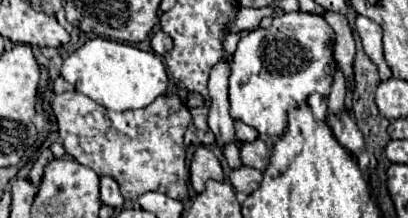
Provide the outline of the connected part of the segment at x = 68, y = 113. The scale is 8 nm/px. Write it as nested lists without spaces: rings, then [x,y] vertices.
[[[72,91],[56,95],[52,99],[52,109],[66,153],[98,175],[112,177],[122,187],[124,199],[136,201],[146,191],[160,191],[178,201],[188,195],[188,169],[182,139],[192,117],[178,95],[160,95],[144,109],[108,113],[92,99]]]

